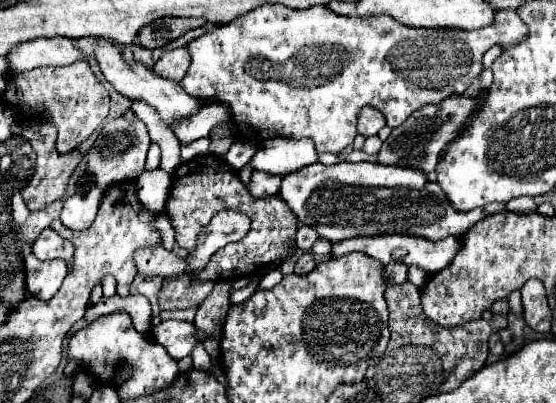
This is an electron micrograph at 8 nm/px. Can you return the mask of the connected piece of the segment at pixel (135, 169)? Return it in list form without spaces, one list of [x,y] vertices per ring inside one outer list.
[[[123,117],[113,119],[103,125],[99,137],[95,139],[91,151],[87,151],[85,161],[87,161],[87,177],[95,179],[95,185],[99,189],[105,189],[111,183],[117,181],[129,181],[137,179],[139,173],[145,169],[145,157],[147,149],[151,145],[151,137],[147,133],[147,127],[143,121],[127,121]]]

